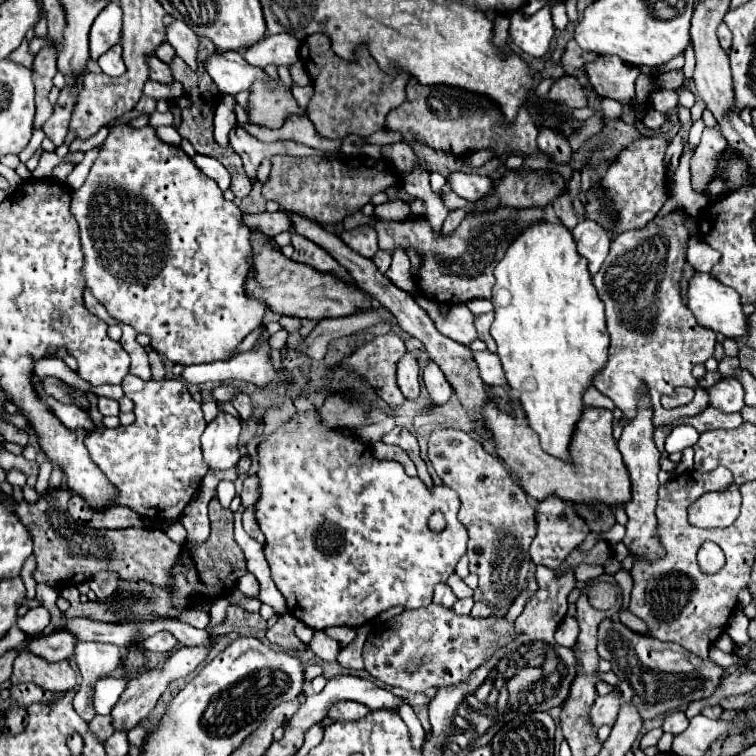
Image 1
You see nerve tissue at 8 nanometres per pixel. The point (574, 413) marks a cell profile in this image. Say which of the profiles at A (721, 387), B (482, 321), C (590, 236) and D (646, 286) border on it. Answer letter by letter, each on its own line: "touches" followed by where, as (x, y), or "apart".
A: apart
B: touches (491, 334)
C: touches (580, 254)
D: touches (606, 328)

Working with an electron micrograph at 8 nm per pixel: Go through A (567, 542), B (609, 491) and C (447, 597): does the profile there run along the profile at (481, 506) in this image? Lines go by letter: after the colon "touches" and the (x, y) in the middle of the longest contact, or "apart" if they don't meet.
A: touches (534, 536)
B: touches (513, 476)
C: apart

